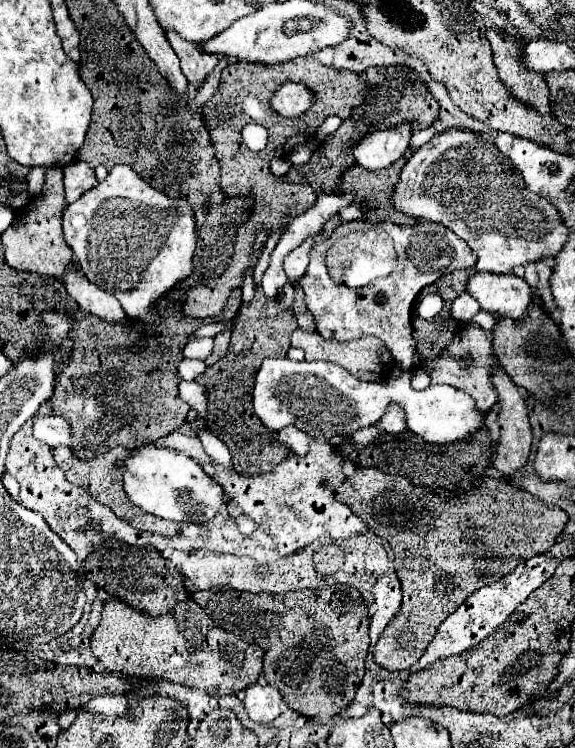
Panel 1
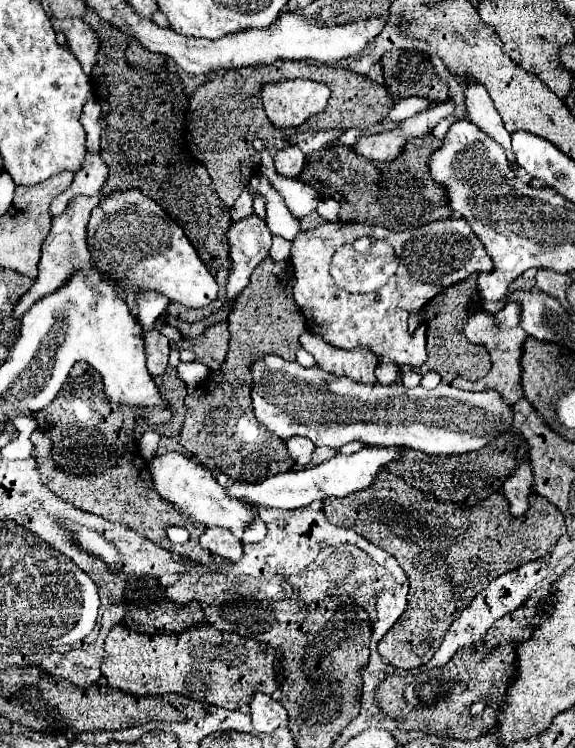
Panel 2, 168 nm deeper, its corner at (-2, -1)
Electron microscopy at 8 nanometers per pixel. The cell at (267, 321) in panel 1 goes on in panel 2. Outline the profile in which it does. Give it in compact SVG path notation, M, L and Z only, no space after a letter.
M270 257L254 269L248 287L236 297L236 305L228 317L232 337L230 351L220 369L222 383L216 385L212 377L208 377L184 399L186 421L178 437L182 449L208 469L218 469L218 447L228 447L228 469L220 471L234 481L264 481L270 475L292 469L292 457L284 441L268 433L268 429L256 421L254 409L250 407L252 361L266 353L276 353L292 361L300 347L298 339L306 331L306 321L292 297L294 271L290 269L290 261L274 261Z

